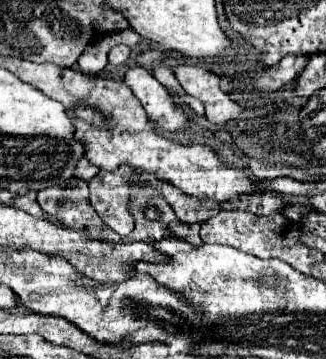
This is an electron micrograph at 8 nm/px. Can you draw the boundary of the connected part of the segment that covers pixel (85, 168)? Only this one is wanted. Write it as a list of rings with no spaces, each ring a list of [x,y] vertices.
[[[85,157],[81,161],[77,161],[77,169],[75,169],[75,177],[83,179],[83,181],[89,181],[91,177],[95,177],[99,173],[99,169],[95,165],[91,165]]]

